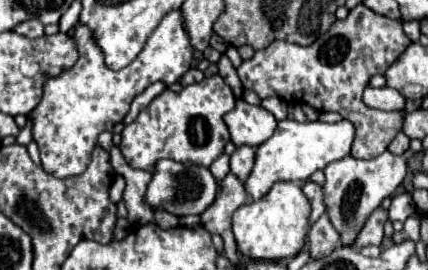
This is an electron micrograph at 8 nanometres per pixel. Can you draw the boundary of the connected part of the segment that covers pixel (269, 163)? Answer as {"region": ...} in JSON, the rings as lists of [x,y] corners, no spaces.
{"region":[[[292,119],[278,121],[274,135],[256,147],[254,169],[244,181],[246,193],[258,201],[264,197],[276,181],[306,181],[314,171],[324,169],[328,163],[344,159],[350,155],[350,147],[354,141],[354,125],[346,119],[340,123],[322,123],[322,121],[306,121],[298,123]]]}

